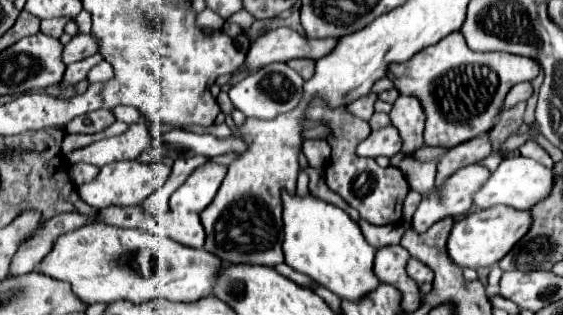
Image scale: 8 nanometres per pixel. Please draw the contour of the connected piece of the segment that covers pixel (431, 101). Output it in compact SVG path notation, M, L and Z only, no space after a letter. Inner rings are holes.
M454 31L436 45L422 49L406 63L394 63L394 67L388 67L388 79L392 77L394 87L402 95L418 95L418 99L422 99L422 109L426 115L426 145L452 149L464 141L488 133L496 123L510 87L522 81L532 81L538 71L540 65L530 57L504 51L472 51L466 45L464 35Z

